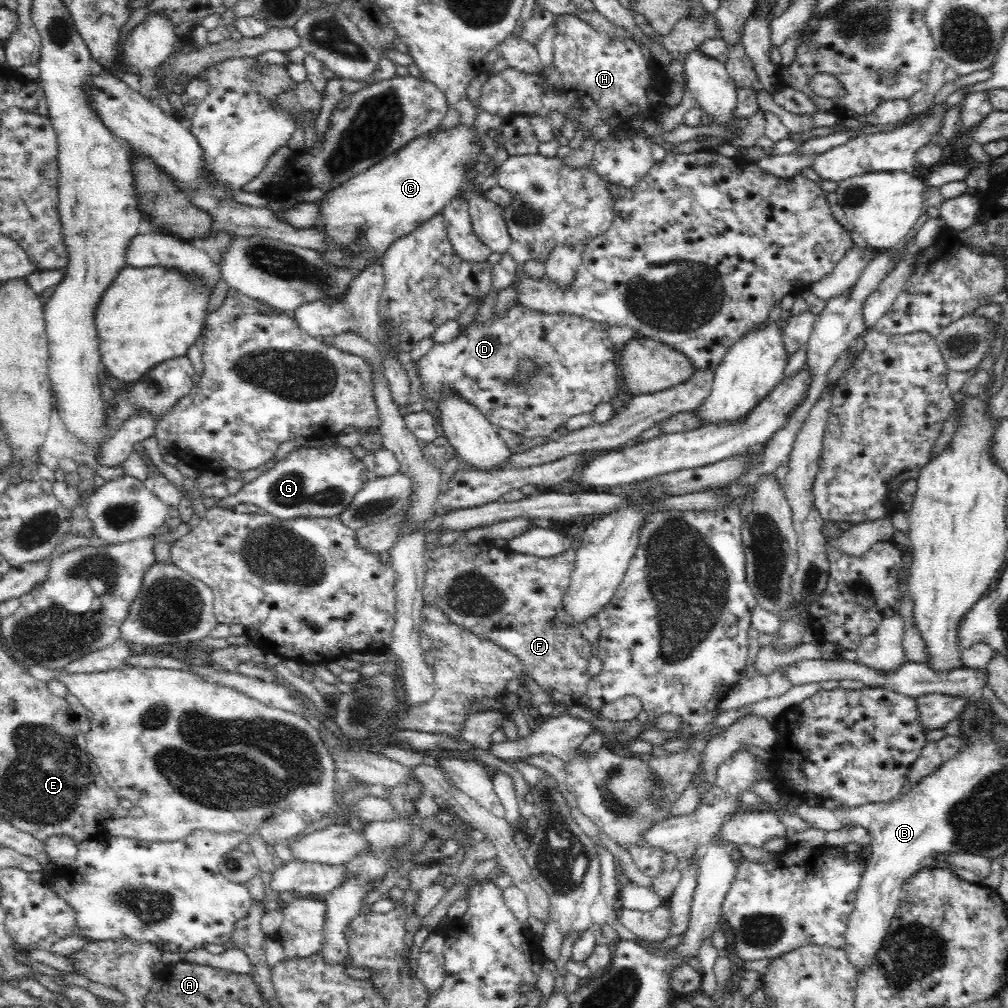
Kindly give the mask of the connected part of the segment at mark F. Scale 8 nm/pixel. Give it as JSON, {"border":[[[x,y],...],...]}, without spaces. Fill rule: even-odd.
{"border":[[[457,540],[445,546],[430,543],[425,549],[424,604],[436,605],[450,622],[515,654],[523,664],[524,676],[532,678],[544,692],[550,695],[548,690],[552,688],[565,694],[567,701],[577,701],[592,678],[587,669],[592,650],[579,627],[562,623],[562,619],[567,620],[562,604],[575,567],[576,552],[570,547],[562,554],[540,558],[514,553],[508,546],[497,548],[488,541],[466,545]]]}

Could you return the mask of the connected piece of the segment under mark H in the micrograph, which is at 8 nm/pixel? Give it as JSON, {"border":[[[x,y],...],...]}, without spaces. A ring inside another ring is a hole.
{"border":[[[559,15],[557,18],[556,25],[556,34],[554,34],[553,38],[553,67],[544,67],[540,72],[536,72],[536,74],[526,74],[525,72],[520,72],[518,70],[514,70],[513,68],[505,68],[501,70],[499,73],[494,74],[494,76],[489,76],[488,80],[482,85],[479,94],[479,104],[488,112],[492,114],[497,114],[501,118],[506,117],[512,113],[521,113],[524,115],[538,115],[538,117],[542,117],[544,119],[548,119],[548,112],[552,110],[559,110],[562,114],[564,114],[566,118],[566,114],[569,111],[569,108],[574,102],[579,102],[581,104],[581,115],[579,116],[579,120],[576,120],[578,125],[582,126],[582,131],[584,131],[584,136],[588,138],[590,134],[594,136],[594,140],[596,140],[596,147],[594,148],[594,156],[592,163],[590,163],[590,169],[594,169],[596,173],[600,174],[600,177],[606,179],[611,184],[616,184],[619,190],[627,189],[631,186],[634,186],[641,178],[644,178],[645,174],[648,174],[650,168],[655,163],[651,153],[652,141],[650,141],[650,137],[644,131],[634,131],[631,122],[636,119],[636,117],[642,117],[644,119],[648,119],[652,121],[652,112],[653,108],[651,108],[650,103],[648,102],[648,97],[646,96],[647,90],[652,89],[652,91],[656,91],[656,93],[660,93],[662,96],[666,96],[668,92],[668,83],[667,83],[667,74],[666,70],[659,62],[655,63],[651,60],[649,63],[644,59],[644,55],[642,55],[642,50],[640,49],[641,45],[639,43],[634,42],[630,38],[612,38],[610,34],[600,34],[597,30],[594,30],[587,22],[582,22],[578,17],[574,17],[573,15]]]}

